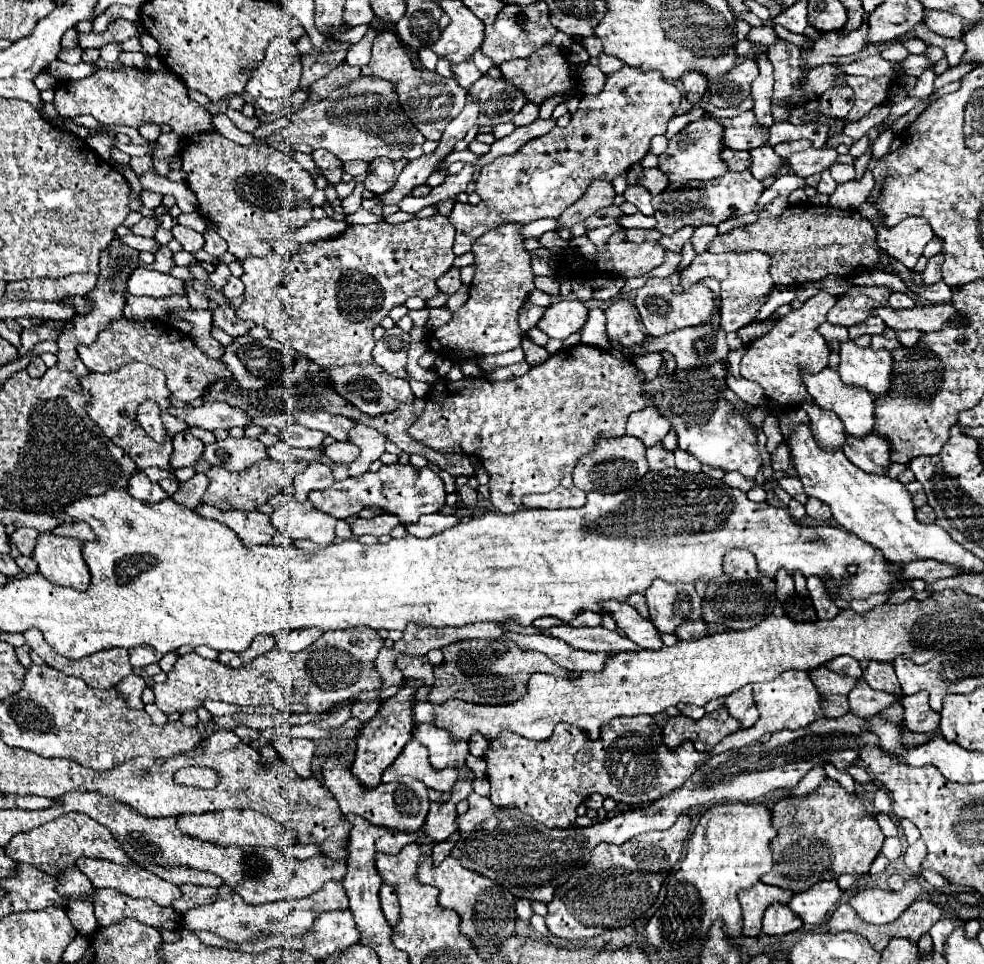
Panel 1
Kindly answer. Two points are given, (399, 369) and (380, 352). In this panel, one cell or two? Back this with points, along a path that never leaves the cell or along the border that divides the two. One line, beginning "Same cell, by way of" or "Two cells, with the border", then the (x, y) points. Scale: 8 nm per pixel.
Same cell, by way of (388, 358)

